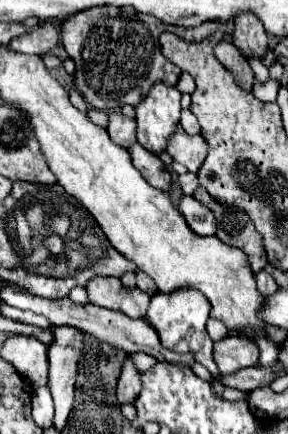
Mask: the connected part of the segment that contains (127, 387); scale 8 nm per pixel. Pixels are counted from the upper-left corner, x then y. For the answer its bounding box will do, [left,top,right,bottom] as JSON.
[117,356,141,404]

